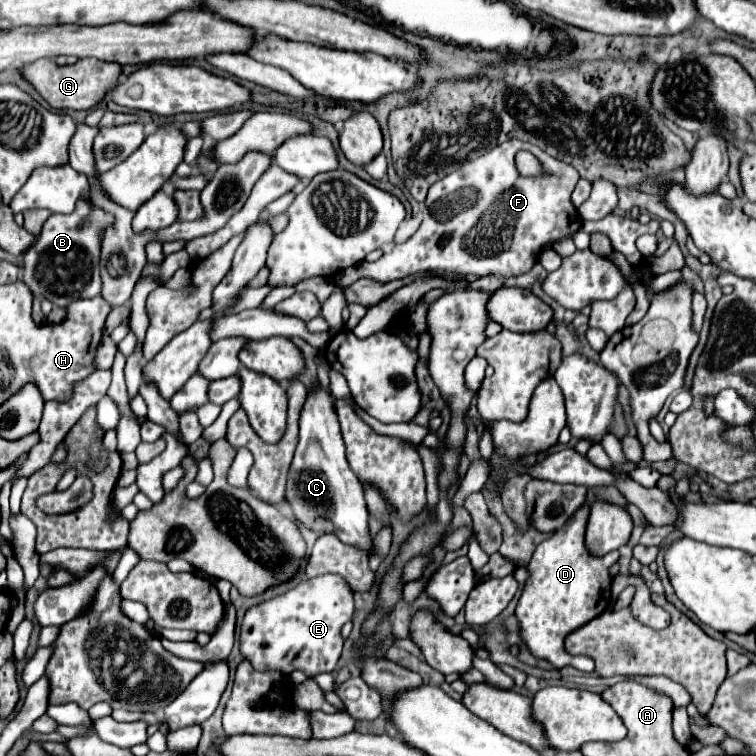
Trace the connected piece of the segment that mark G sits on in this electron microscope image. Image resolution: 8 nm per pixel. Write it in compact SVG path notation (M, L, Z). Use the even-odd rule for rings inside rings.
M44 58L44 60L38 60L38 62L24 66L22 72L52 108L90 110L108 98L108 90L114 90L120 84L122 66L110 64L104 60L100 62L96 58L84 58L72 66L58 66L54 60Z

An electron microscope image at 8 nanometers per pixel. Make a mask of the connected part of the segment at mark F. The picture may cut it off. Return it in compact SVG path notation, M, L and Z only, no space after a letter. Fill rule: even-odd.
M508 140L490 152L482 154L480 158L472 162L464 162L458 170L436 182L426 196L426 208L424 208L424 220L420 228L402 244L394 244L394 248L386 254L382 254L376 262L360 262L356 266L350 266L340 272L342 284L352 284L360 278L372 278L378 282L390 282L396 278L406 278L418 272L434 270L434 272L452 272L452 274L496 274L496 276L520 276L526 274L536 262L544 246L554 244L556 240L564 236L572 236L580 230L580 214L574 208L570 196L580 180L580 174L576 174L574 166L568 166L566 162L560 162L552 156L548 156L544 150L540 150L534 144L522 142L522 140ZM518 150L532 152L546 168L546 176L540 178L522 178L514 166L514 154Z

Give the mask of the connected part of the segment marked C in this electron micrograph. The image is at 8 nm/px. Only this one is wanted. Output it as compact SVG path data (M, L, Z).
M320 388L308 394L300 414L300 442L288 472L286 500L290 502L294 516L304 526L316 530L318 534L334 532L346 544L372 550L362 482L356 474L352 474L352 470L348 470L338 416L330 396Z

